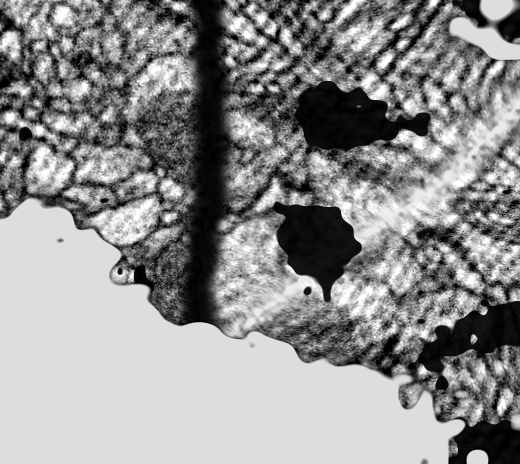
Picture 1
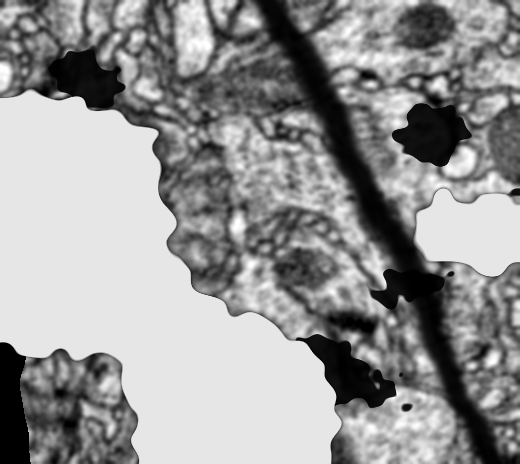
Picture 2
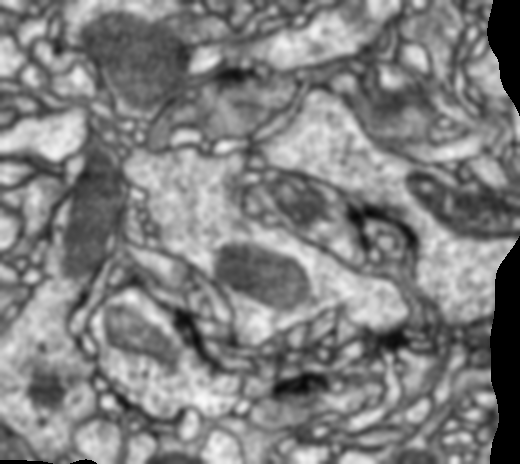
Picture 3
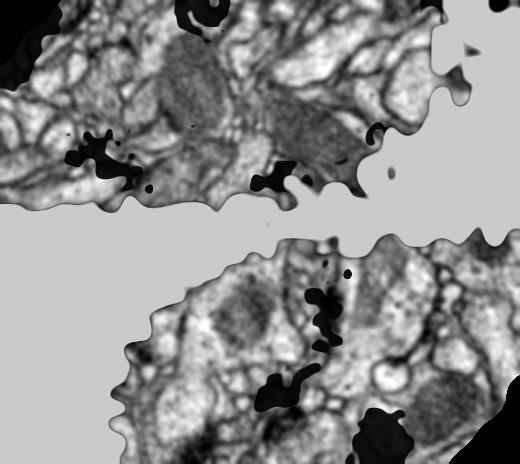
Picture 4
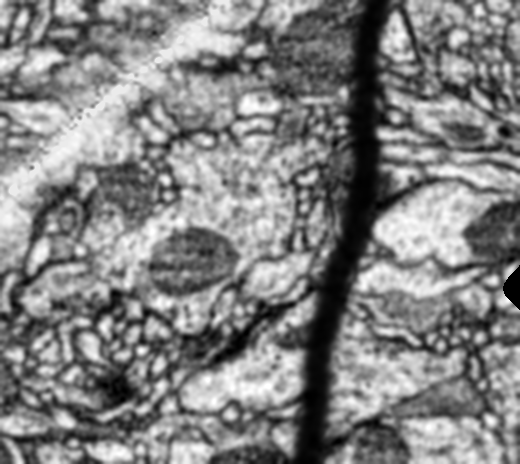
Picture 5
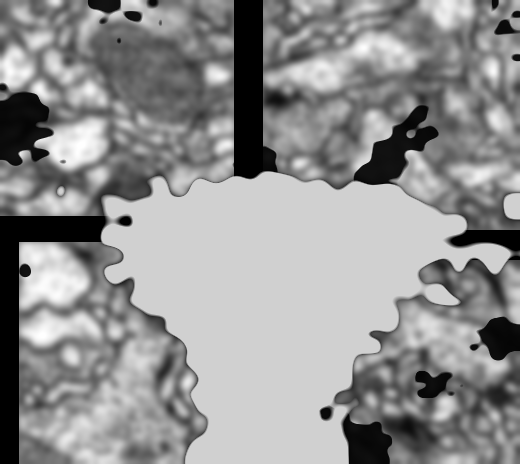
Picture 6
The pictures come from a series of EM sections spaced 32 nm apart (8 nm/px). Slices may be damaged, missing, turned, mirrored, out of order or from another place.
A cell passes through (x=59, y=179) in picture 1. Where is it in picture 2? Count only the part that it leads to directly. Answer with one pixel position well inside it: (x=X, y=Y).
(x=136, y=7)

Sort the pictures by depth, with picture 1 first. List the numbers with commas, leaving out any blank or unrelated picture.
1, 5, 6, 3, 4, 2

